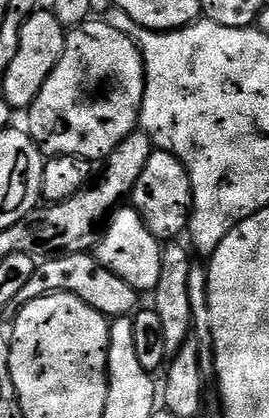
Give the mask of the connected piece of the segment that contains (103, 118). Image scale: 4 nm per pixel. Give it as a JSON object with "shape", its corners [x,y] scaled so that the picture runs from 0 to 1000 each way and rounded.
{"shape":[[[335,43],[245,81],[234,136],[219,136],[190,184],[145,213],[145,232],[100,258],[100,318],[171,373],[305,371],[335,385],[375,385],[513,301],[539,220],[539,139],[491,81],[461,84],[442,67],[361,45]]]}

